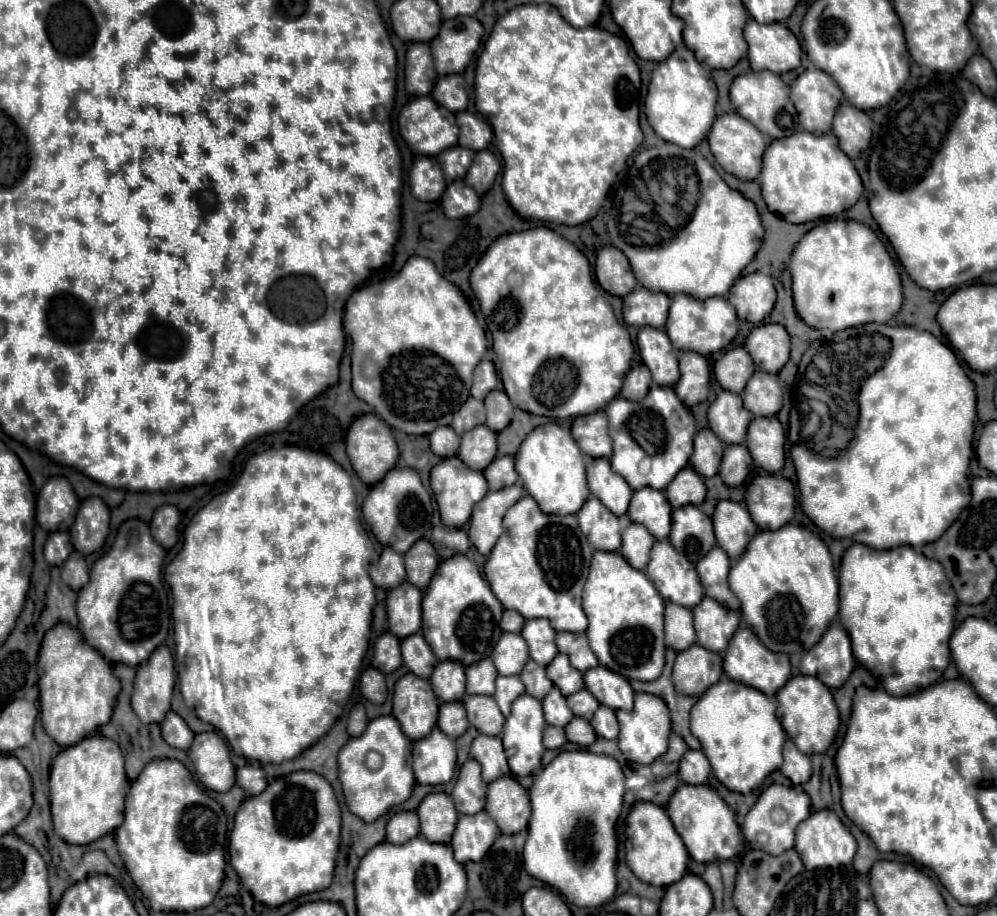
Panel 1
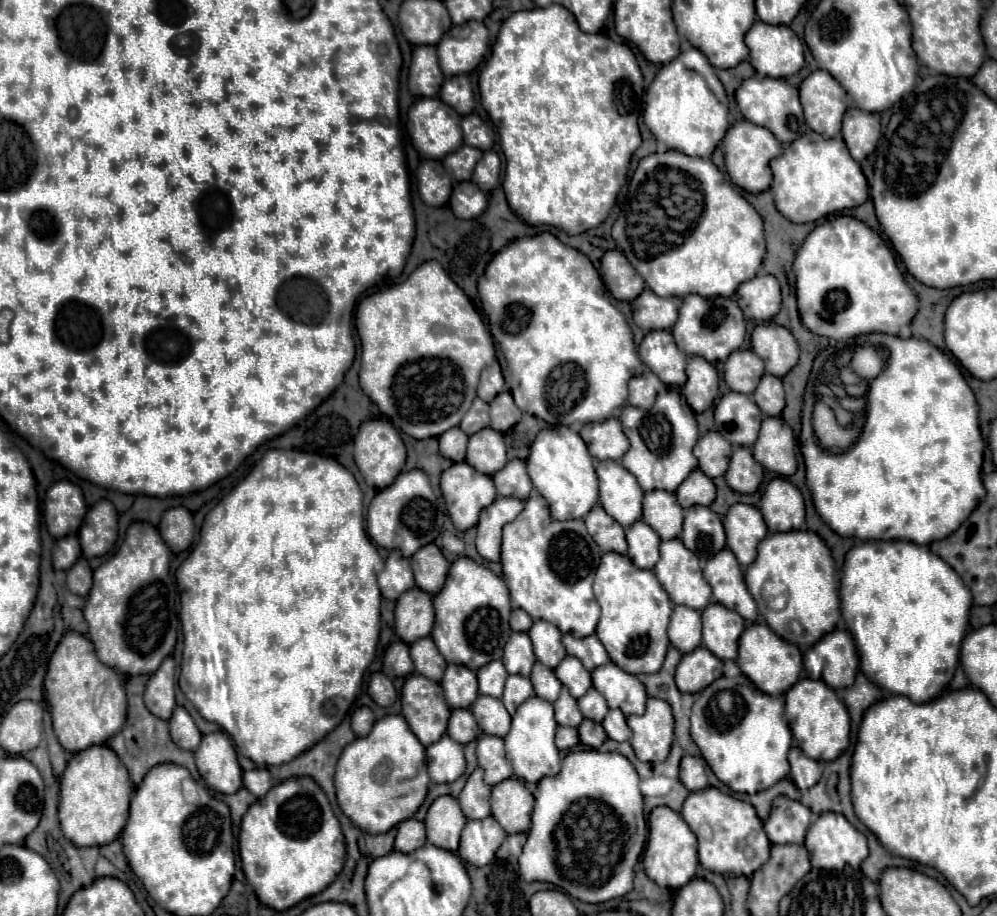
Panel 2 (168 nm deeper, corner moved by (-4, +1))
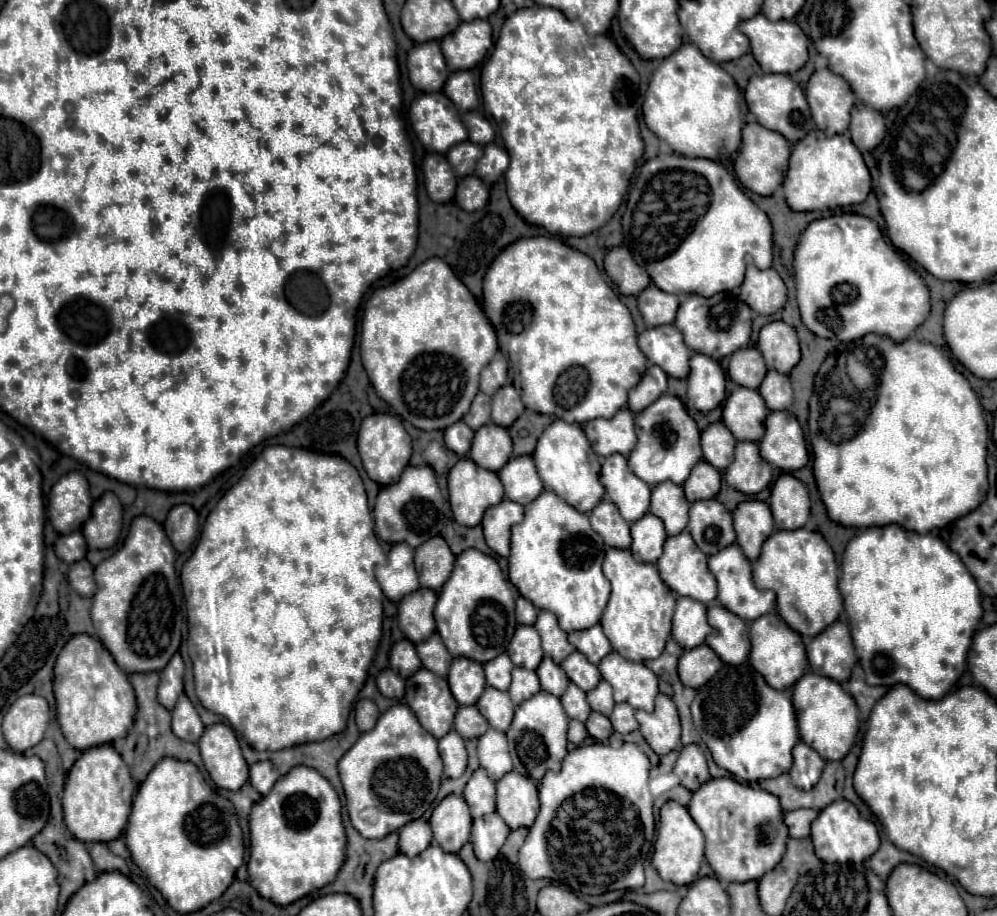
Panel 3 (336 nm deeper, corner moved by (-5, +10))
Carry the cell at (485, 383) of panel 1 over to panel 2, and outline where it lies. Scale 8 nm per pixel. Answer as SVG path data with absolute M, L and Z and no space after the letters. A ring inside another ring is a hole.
M494 362L494 364L490 364L490 366L482 372L482 376L480 376L478 396L480 396L484 402L492 402L502 390L504 390L502 370L500 370L500 364Z

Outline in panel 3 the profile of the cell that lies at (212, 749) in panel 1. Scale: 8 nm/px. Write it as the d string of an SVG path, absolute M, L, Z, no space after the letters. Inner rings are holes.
M215 723L207 727L197 745L205 769L209 771L209 777L217 787L237 791L247 781L249 767L229 725Z

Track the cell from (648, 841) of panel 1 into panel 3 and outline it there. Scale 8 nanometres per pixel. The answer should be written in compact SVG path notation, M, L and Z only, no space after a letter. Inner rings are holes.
M667 801L659 809L659 825L657 825L657 839L655 839L655 851L653 851L653 867L659 871L661 879L671 881L675 885L689 885L695 881L697 871L703 861L703 847L705 847L705 837L701 829L695 825L691 819L687 807Z

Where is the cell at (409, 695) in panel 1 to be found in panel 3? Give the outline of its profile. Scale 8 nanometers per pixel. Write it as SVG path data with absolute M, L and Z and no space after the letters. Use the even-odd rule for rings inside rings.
M421 667L407 679L405 701L423 729L427 729L435 739L443 737L443 733L453 727L459 703L451 697L445 677L437 677L429 669Z

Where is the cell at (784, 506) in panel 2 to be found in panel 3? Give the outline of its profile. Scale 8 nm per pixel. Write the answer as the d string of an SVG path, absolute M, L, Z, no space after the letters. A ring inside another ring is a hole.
M789 473L777 477L771 487L771 513L777 529L799 529L809 519L807 487Z

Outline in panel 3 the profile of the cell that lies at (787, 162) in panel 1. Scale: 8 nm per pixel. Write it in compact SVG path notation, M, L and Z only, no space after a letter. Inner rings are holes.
M821 129L807 133L793 145L789 157L789 169L783 181L783 193L787 205L793 211L825 211L835 207L847 207L865 201L871 191L871 175L859 149L853 145L847 133L827 137Z

